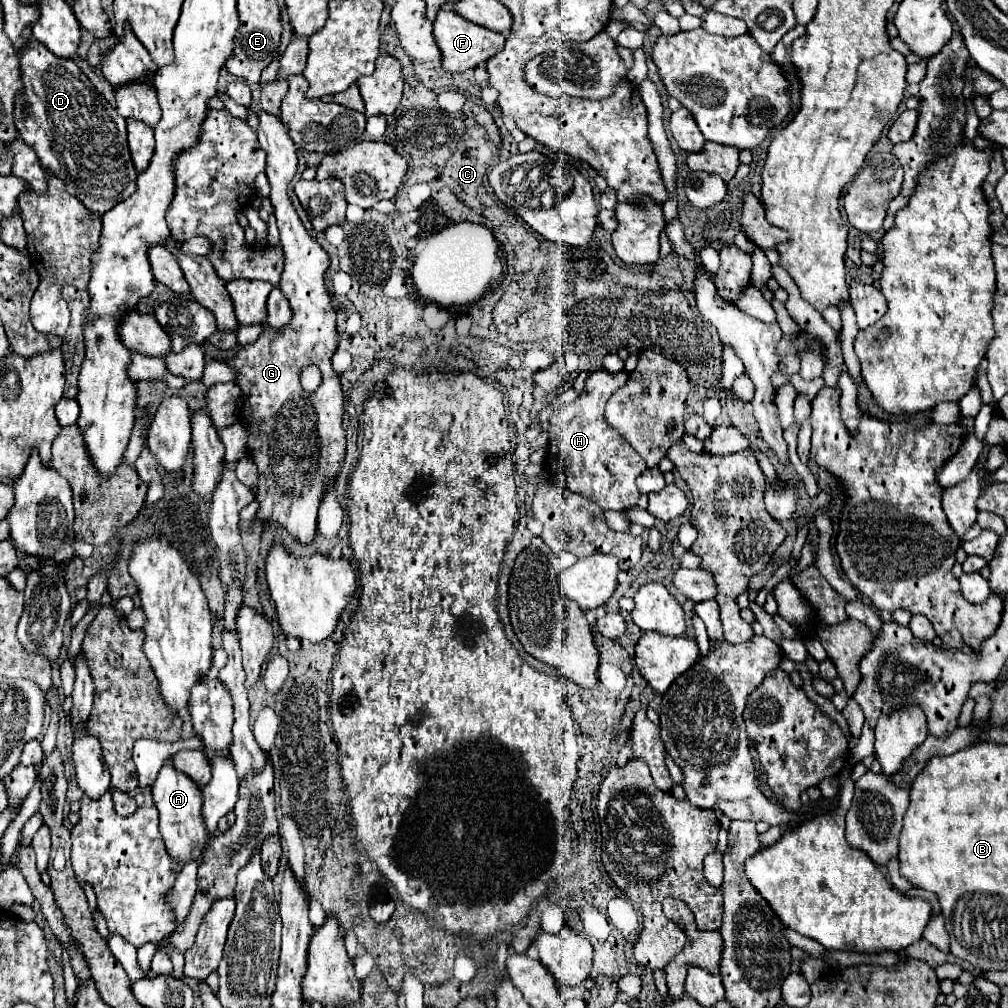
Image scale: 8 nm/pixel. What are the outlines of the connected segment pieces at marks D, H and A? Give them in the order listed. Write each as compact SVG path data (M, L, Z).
M36 39L28 41L24 49L20 49L20 71L22 91L14 103L16 129L20 137L36 151L42 167L56 173L66 183L66 191L80 199L96 215L104 215L108 209L128 199L136 191L138 171L132 165L128 151L126 121L116 113L116 109L96 91L96 87L72 59L56 57Z
M592 371L578 399L570 405L560 407L554 413L550 425L550 445L546 455L548 475L562 479L570 491L580 493L590 501L596 501L596 505L600 505L600 509L604 511L624 511L634 507L640 497L636 477L648 469L644 465L644 459L632 449L632 445L628 445L628 441L624 441L624 437L620 437L620 433L616 433L604 421L604 409L608 399L612 397L612 393L616 393L616 389L624 387L626 379L626 371Z
M168 759L160 773L158 779L152 785L152 797L154 803L160 811L160 833L164 837L166 849L168 853L178 859L180 863L188 863L190 859L200 861L202 857L202 849L198 847L200 841L206 841L206 827L200 821L200 809L202 809L202 793L200 787L196 783L192 783L192 779L186 773L180 773L174 765L172 759Z

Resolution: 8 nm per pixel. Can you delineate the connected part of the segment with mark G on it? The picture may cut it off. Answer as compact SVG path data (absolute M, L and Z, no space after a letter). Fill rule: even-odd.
M260 111L258 113L258 143L268 153L268 165L266 175L270 181L270 201L274 205L274 215L278 219L280 229L280 247L284 251L284 273L280 279L280 289L286 295L286 299L292 305L292 321L284 329L272 329L267 324L263 325L262 335L256 343L240 347L238 355L228 361L238 373L236 385L242 389L244 395L244 407L242 417L250 425L250 437L248 437L248 453L252 461L258 465L258 495L260 511L256 515L258 521L274 521L282 527L286 527L300 543L310 543L316 533L316 521L318 521L318 507L320 499L324 495L324 489L330 479L338 475L338 469L344 461L346 451L346 435L342 429L342 389L340 389L340 377L332 371L332 353L338 347L338 333L336 333L336 313L332 307L332 299L328 295L324 273L330 265L328 253L308 235L304 229L290 197L288 197L288 185L296 175L298 169L298 157L294 141L288 137L288 129L284 129L284 121L278 117L272 117L270 113ZM304 365L316 365L322 371L322 385L314 393L306 393L300 385L300 369Z

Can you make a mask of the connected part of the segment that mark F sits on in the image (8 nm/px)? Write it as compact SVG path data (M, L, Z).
M452 9L438 11L438 17L434 21L434 39L442 51L442 65L446 71L456 73L456 71L466 71L466 69L474 69L478 63L488 61L492 55L496 55L498 51L504 49L504 41L506 37L500 33L494 33L486 27L478 27L472 21L466 21L462 17L458 17Z

